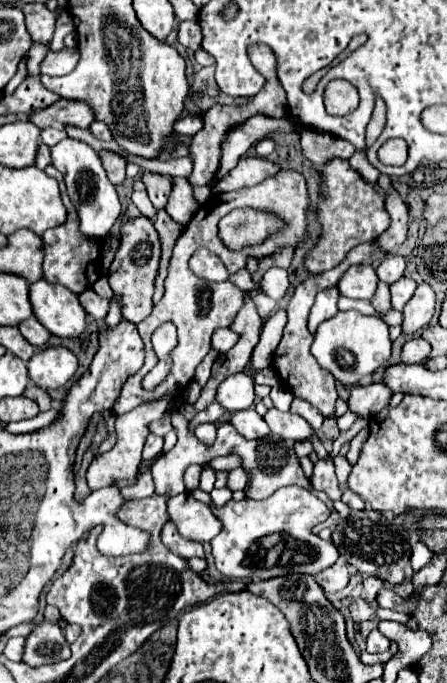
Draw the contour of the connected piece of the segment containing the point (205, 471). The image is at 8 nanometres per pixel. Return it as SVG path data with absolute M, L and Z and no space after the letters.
M204 463L202 465L202 475L200 475L200 489L204 489L206 493L210 493L214 489L214 481L216 481L214 469L208 463Z

